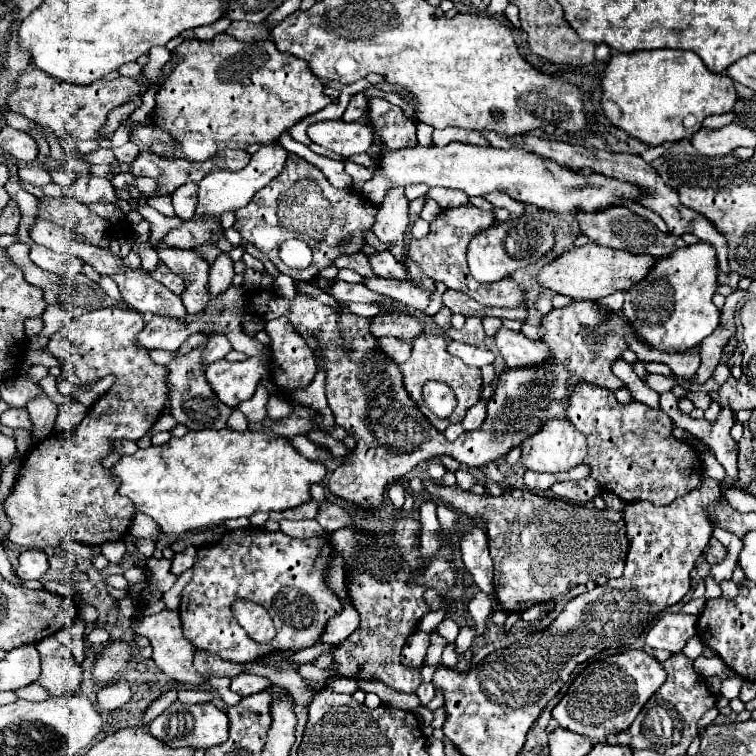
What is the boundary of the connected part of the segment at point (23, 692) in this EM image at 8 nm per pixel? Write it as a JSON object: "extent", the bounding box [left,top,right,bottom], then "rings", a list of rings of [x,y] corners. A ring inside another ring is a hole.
{"extent":[16,683,50,701],"rings":[[[30,683],[30,685],[22,687],[22,689],[18,689],[16,695],[20,699],[28,699],[28,701],[36,701],[36,699],[38,701],[44,701],[44,699],[50,697],[48,691],[44,687],[40,687],[40,683]]]}

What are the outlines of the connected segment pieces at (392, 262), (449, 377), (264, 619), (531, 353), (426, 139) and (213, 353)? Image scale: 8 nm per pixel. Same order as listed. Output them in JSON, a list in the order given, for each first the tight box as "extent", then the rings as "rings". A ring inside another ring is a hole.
[{"extent":[368,251,406,279],"rings":[[[376,251],[374,255],[368,255],[370,267],[378,277],[392,277],[392,279],[406,279],[406,269],[402,263],[398,263],[390,251]]]},{"extent":[400,333,482,433],"rings":[[[422,333],[414,339],[412,343],[412,355],[408,361],[404,361],[400,365],[400,371],[402,371],[402,381],[406,383],[406,393],[410,395],[410,399],[414,399],[416,407],[426,415],[426,419],[440,431],[444,433],[448,425],[452,423],[460,423],[466,415],[466,409],[472,407],[474,403],[478,403],[480,399],[480,385],[482,385],[482,377],[480,377],[480,369],[476,367],[470,367],[466,363],[462,363],[462,359],[454,359],[454,355],[450,355],[446,351],[446,339],[442,335],[430,335],[430,333]],[[426,381],[442,381],[446,385],[452,387],[452,391],[456,393],[456,399],[458,399],[458,407],[454,409],[454,413],[446,419],[438,419],[430,409],[426,409],[424,401],[422,401],[422,385]]]},{"extent":[234,599,274,643],"rings":[[[236,599],[234,607],[234,617],[238,623],[246,629],[246,633],[258,641],[258,643],[268,643],[274,637],[274,625],[270,615],[266,615],[264,607],[258,607],[256,603],[250,603],[248,599]]]},{"extent":[494,327,550,367],"rings":[[[500,327],[496,331],[494,343],[498,345],[498,351],[506,359],[508,367],[536,365],[550,357],[550,349],[544,341],[532,341],[524,333],[510,331],[506,327]]]},{"extent":[416,121,434,146],"rings":[[[420,121],[416,123],[416,128],[418,143],[424,146],[433,145],[432,132],[434,129],[431,126]]]},{"extent":[202,333,232,365],"rings":[[[210,333],[210,339],[208,339],[208,345],[202,353],[202,361],[206,365],[210,365],[212,361],[218,361],[218,359],[224,359],[226,353],[232,349],[226,333]]]}]

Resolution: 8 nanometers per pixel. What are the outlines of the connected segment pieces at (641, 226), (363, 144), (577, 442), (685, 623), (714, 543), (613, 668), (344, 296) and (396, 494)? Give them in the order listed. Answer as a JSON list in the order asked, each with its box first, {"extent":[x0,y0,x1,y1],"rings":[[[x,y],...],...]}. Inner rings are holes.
[{"extent":[574,207,686,257],"rings":[[[610,207],[610,211],[598,211],[598,215],[574,215],[574,217],[580,221],[584,235],[588,235],[594,243],[604,247],[624,249],[630,253],[648,253],[652,257],[666,257],[676,247],[686,245],[682,237],[658,231],[658,227],[652,221],[642,219],[640,215],[628,211],[626,207]]]},{"extent":[308,119,374,159],"rings":[[[342,119],[320,121],[308,127],[308,137],[344,159],[354,153],[366,153],[374,141],[374,133],[364,119],[352,123],[346,123]]]},{"extent":[522,419,586,473],"rings":[[[550,419],[536,435],[522,443],[522,463],[526,469],[536,473],[570,471],[582,463],[582,459],[586,457],[586,449],[586,439],[582,437],[582,433],[576,431],[576,427],[568,419]]]},{"extent":[646,613,696,653],"rings":[[[660,613],[658,621],[646,635],[646,645],[680,653],[686,641],[696,635],[696,617],[686,613]]]},{"extent":[706,539,726,565],"rings":[[[710,539],[710,549],[706,551],[706,561],[710,563],[710,565],[714,565],[714,563],[720,563],[722,559],[726,557],[726,547],[722,547],[722,543],[718,543],[718,539]]]},{"extent":[552,649,666,741],"rings":[[[630,649],[594,661],[584,671],[580,671],[568,691],[562,695],[560,703],[552,709],[552,717],[560,727],[572,733],[604,741],[608,733],[620,733],[622,729],[628,729],[644,703],[658,691],[664,681],[666,671],[656,657],[642,649]]]},{"extent":[330,279,386,303],"rings":[[[334,279],[330,283],[330,295],[336,299],[336,301],[360,301],[360,303],[386,303],[386,297],[384,295],[378,295],[370,289],[366,289],[364,285],[358,285],[358,283],[344,283],[344,281],[338,281]]]},{"extent":[388,483,405,508],"rings":[[[394,483],[390,486],[388,492],[389,498],[397,508],[402,508],[405,501],[405,490],[400,483]]]}]

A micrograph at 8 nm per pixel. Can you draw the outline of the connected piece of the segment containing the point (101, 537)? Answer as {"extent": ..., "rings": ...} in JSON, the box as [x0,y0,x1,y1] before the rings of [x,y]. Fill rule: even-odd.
{"extent":[4,307,168,549],"rings":[[[116,307],[96,309],[90,313],[84,313],[80,317],[68,319],[64,327],[50,337],[48,351],[62,363],[62,377],[72,383],[88,383],[92,379],[100,379],[106,375],[114,377],[114,385],[90,407],[90,413],[82,419],[82,423],[76,427],[76,431],[66,433],[54,433],[52,437],[38,441],[30,447],[30,453],[22,457],[22,465],[18,471],[18,479],[12,487],[12,493],[8,495],[4,509],[10,519],[10,533],[8,539],[14,545],[26,547],[26,549],[44,549],[44,547],[60,547],[64,541],[76,541],[84,545],[104,545],[108,541],[124,539],[128,533],[132,519],[136,515],[134,505],[130,499],[124,499],[118,495],[118,481],[114,481],[108,473],[108,469],[100,467],[100,459],[112,449],[112,439],[130,439],[138,441],[140,437],[148,435],[166,409],[168,401],[168,383],[166,383],[166,367],[158,365],[150,359],[148,351],[144,347],[136,345],[138,331],[144,327],[144,315],[138,311],[124,311]]]}

